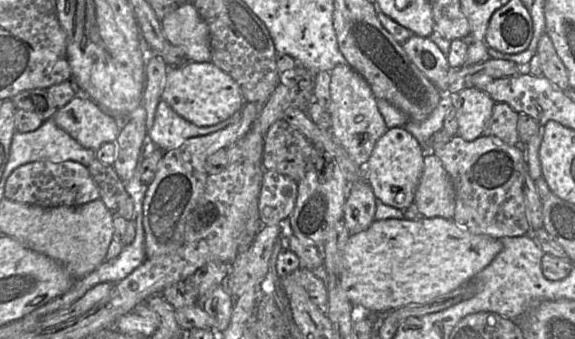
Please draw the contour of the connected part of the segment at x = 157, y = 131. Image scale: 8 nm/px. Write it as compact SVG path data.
M160 100L155 113L152 128L149 131L149 139L157 148L169 151L180 147L187 139L208 135L234 124L241 117L241 111L237 111L228 119L213 126L198 127L178 115L165 101Z

